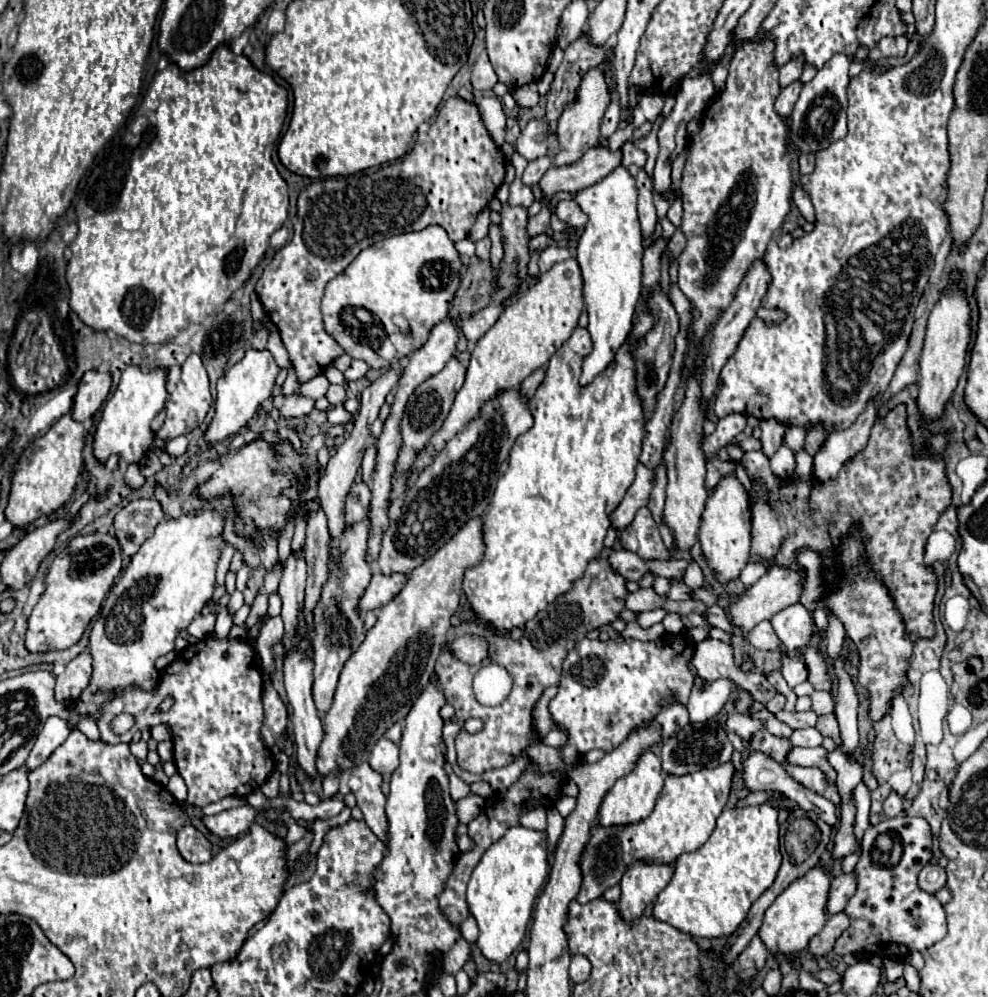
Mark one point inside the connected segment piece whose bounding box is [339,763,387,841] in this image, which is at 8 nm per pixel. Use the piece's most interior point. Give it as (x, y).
(364, 783)

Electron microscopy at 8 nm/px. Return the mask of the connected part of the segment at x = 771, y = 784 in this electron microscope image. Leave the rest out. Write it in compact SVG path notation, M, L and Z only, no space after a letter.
M747 753L747 759L743 763L743 785L751 791L779 791L797 801L801 809L815 811L817 817L821 817L829 825L837 823L837 807L829 799L809 791L805 785L791 779L785 767L767 753Z

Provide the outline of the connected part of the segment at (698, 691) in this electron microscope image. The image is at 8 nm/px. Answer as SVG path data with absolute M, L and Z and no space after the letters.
M695 675L691 699L687 703L687 711L691 715L691 721L707 721L723 709L723 705L729 699L731 693L731 679L715 679L707 683L699 675Z

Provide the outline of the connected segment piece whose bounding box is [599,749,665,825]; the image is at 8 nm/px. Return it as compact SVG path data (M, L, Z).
M647 749L635 763L633 771L617 779L615 785L603 797L601 807L599 807L599 823L601 825L623 825L623 823L635 823L647 817L651 809L655 807L657 795L663 789L663 779L665 779L665 773L661 769L661 759L653 751Z

